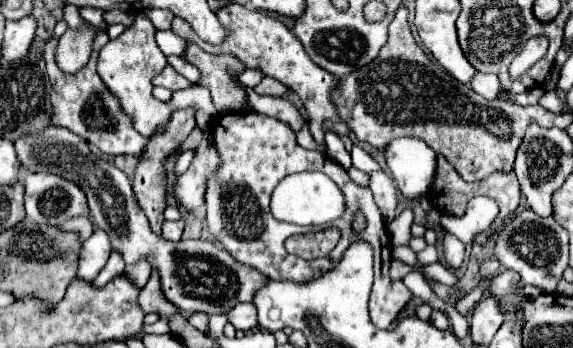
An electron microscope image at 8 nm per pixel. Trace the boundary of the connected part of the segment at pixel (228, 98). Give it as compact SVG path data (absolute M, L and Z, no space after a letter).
M187 43L185 61L201 71L201 79L195 85L207 87L211 91L213 105L219 113L225 109L241 111L247 107L247 91L237 87L237 83L233 83L233 75L229 75L229 71L243 73L245 67L241 67L237 59L231 55L211 55L195 43Z

